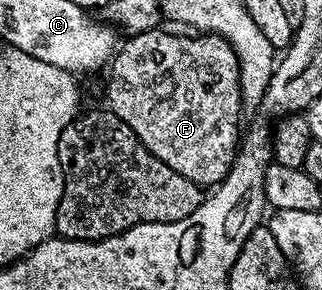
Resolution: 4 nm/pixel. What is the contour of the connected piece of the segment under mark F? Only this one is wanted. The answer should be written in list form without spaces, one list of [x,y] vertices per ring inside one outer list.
[[[163,27],[128,36],[118,46],[110,62],[111,78],[107,81],[107,101],[117,115],[137,135],[149,152],[161,163],[173,167],[177,175],[185,175],[200,187],[220,185],[235,162],[241,140],[242,87],[239,85],[239,57],[234,47],[223,37],[213,33],[182,37],[166,33]]]

